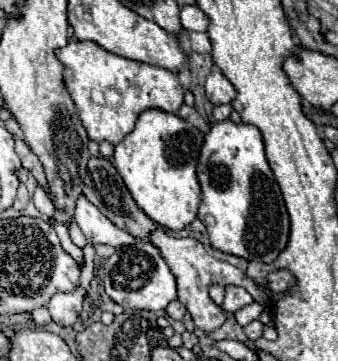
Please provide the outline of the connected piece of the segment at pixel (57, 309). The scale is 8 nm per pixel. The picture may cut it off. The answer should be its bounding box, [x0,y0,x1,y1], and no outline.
[48,245,94,327]

